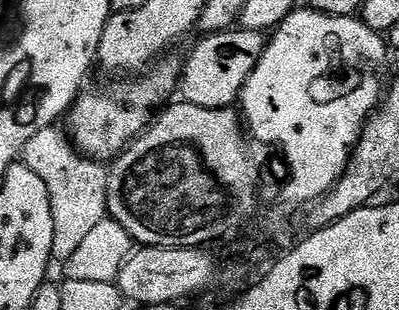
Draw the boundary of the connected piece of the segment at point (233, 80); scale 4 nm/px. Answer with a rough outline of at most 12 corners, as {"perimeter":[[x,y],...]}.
{"perimeter":[[261,32],[201,38],[180,68],[181,99],[229,108],[267,46]]}

